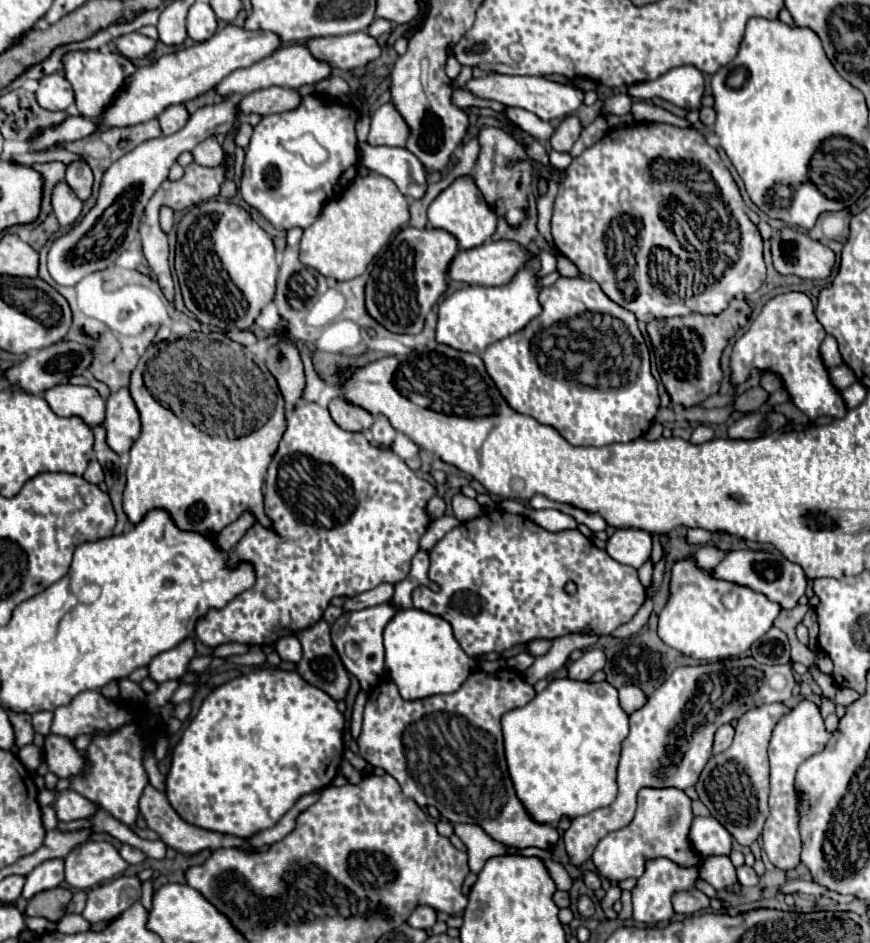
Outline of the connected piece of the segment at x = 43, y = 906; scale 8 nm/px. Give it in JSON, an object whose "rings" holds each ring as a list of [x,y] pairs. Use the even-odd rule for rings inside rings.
{"rings":[[[55,887],[49,891],[37,893],[29,903],[27,903],[27,915],[29,917],[45,917],[53,923],[63,919],[65,907],[71,901],[71,891],[65,887]]]}

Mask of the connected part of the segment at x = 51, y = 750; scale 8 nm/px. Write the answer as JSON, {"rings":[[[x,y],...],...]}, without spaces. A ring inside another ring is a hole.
{"rings":[[[47,735],[45,737],[45,763],[51,773],[59,779],[71,779],[75,775],[83,775],[87,765],[87,751],[79,751],[73,745],[73,739],[63,735]]]}

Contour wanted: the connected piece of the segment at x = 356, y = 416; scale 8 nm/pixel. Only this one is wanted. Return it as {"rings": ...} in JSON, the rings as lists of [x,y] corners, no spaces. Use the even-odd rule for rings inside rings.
{"rings":[[[335,397],[329,403],[329,413],[333,417],[333,421],[345,429],[345,431],[367,431],[373,425],[373,415],[365,415],[365,411],[361,411],[361,407],[349,407],[349,403],[345,403],[345,399]]]}

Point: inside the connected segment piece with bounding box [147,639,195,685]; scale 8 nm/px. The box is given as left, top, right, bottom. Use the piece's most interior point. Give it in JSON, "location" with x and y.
{"location":[173,663]}

